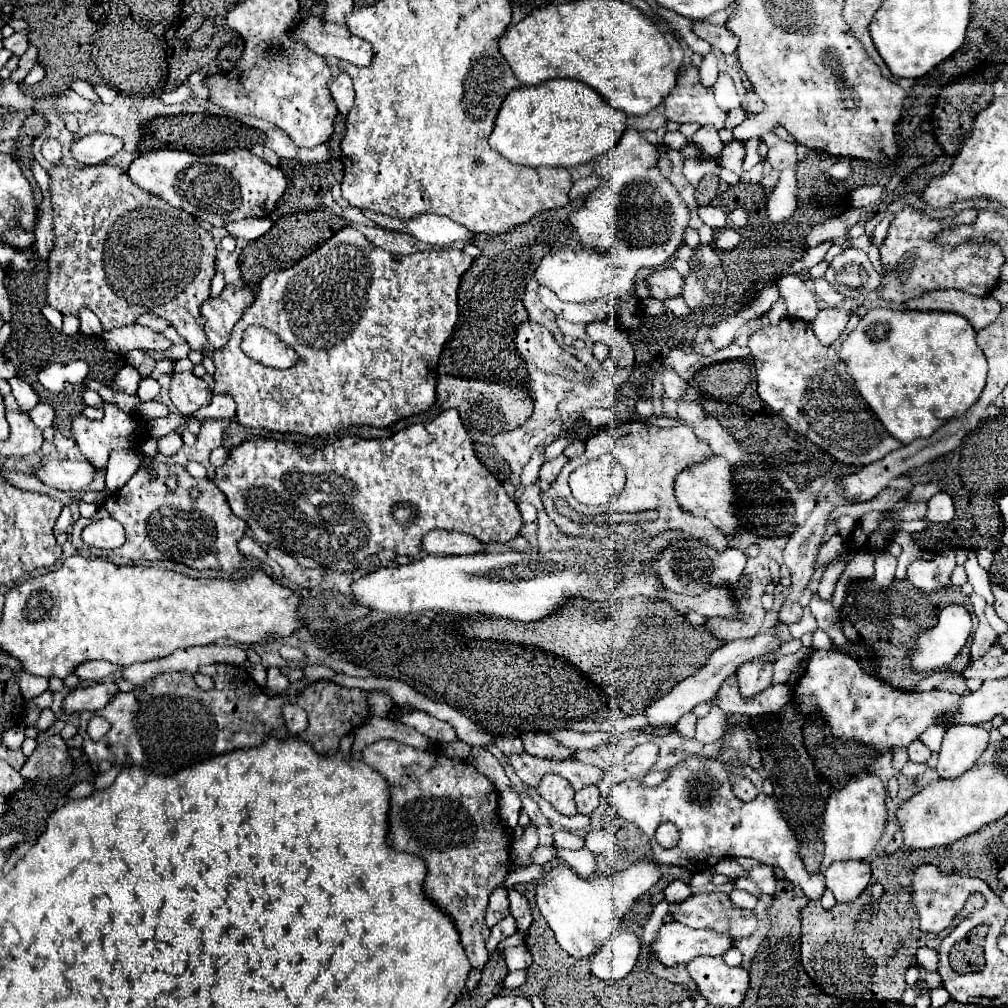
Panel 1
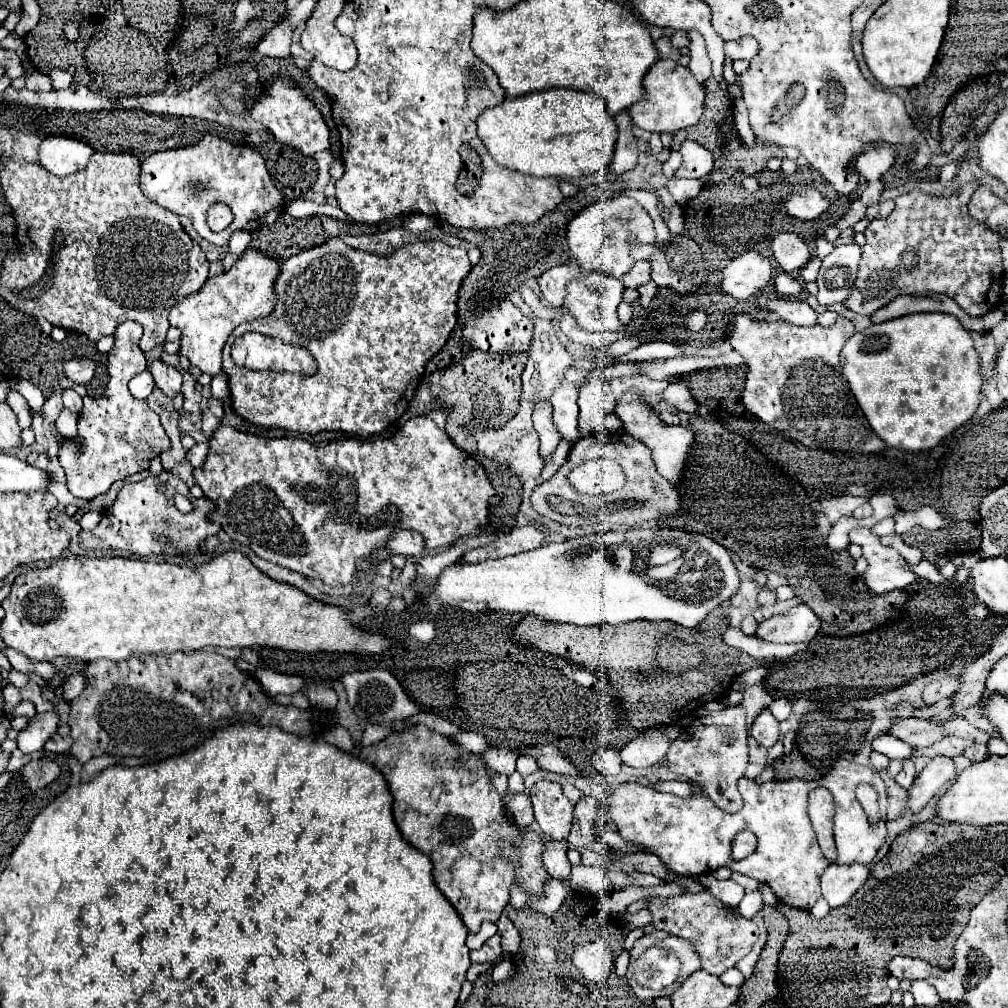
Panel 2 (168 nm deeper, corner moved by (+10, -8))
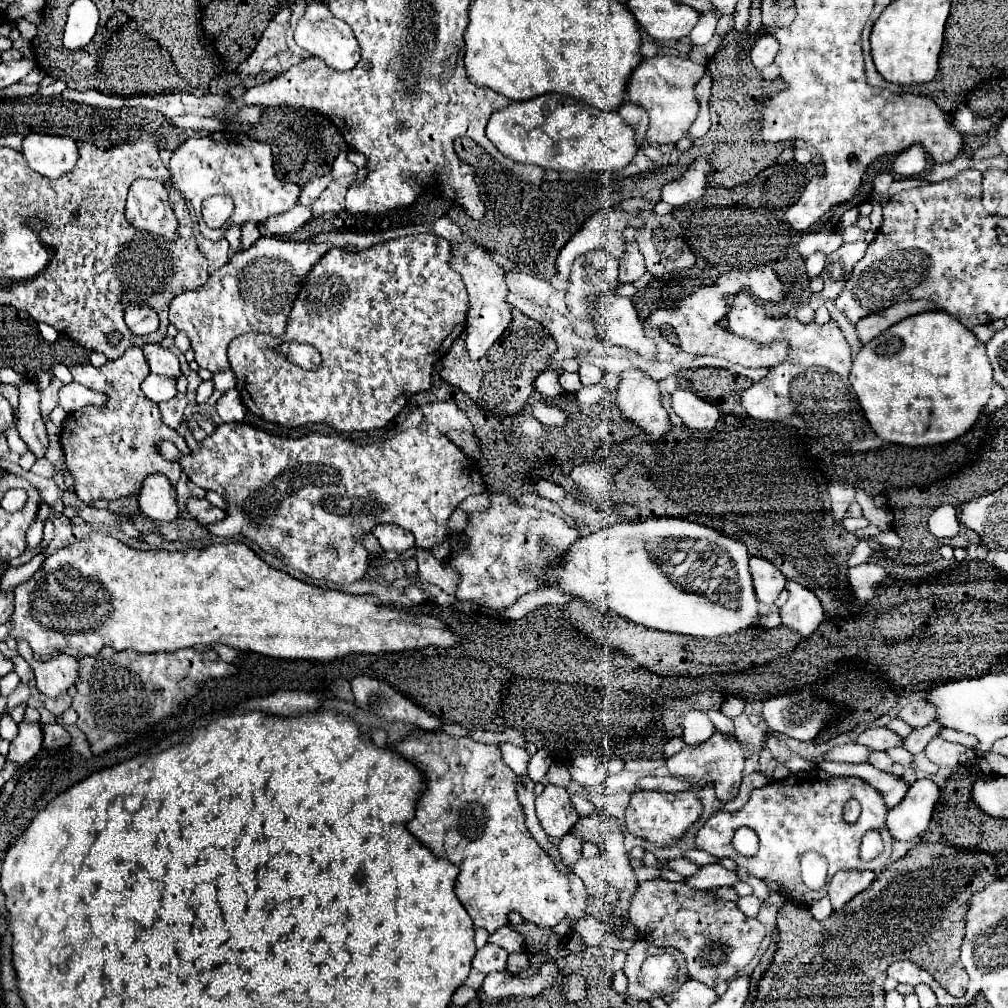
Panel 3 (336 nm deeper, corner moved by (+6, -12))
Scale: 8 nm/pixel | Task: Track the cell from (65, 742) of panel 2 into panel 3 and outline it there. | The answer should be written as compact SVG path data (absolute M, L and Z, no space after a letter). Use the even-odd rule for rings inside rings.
M40 722L40 728L42 728L42 744L44 748L58 748L58 746L68 746L70 744L70 734L64 730L62 724L58 722L52 722L52 724L42 724Z

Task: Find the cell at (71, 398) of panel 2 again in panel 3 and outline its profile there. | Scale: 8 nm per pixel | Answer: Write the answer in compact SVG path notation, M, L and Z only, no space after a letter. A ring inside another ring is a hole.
M70 382L70 384L66 384L66 386L62 386L58 390L58 404L60 404L60 408L64 408L64 412L80 410L86 404L104 406L106 402L108 402L108 396L106 394L86 390L84 386L80 386L76 382Z

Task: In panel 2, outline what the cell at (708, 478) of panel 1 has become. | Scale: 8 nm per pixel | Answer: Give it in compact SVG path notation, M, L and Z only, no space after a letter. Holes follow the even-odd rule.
M630 390L622 396L622 400L618 402L616 406L616 414L618 418L622 420L624 424L624 430L630 432L636 440L644 442L650 450L652 450L652 456L654 456L654 462L660 460L660 468L658 472L672 484L672 486L680 486L682 484L682 478L684 478L684 472L688 468L688 454L694 446L694 432L692 430L686 430L682 426L666 426L660 422L658 414L648 408L644 404L644 400L638 396L636 390Z

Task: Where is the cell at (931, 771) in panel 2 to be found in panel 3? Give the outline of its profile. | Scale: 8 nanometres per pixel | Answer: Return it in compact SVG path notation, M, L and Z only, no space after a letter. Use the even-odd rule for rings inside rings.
M924 778L916 780L904 800L886 816L886 828L898 842L910 842L928 830L934 804L940 798L940 788Z

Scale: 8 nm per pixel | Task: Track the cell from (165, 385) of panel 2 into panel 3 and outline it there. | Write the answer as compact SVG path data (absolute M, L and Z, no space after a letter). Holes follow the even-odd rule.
M146 344L142 350L144 350L144 356L150 362L150 370L154 374L162 374L162 376L170 376L170 378L178 380L178 376L182 372L180 372L180 364L178 364L178 358L174 352L170 352L162 344Z

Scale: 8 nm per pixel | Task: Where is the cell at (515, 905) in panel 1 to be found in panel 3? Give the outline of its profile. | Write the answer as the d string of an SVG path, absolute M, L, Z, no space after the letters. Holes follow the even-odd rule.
M502 926L498 928L494 934L490 934L488 938L490 944L496 944L508 952L522 952L522 944L524 944L524 938L510 926Z

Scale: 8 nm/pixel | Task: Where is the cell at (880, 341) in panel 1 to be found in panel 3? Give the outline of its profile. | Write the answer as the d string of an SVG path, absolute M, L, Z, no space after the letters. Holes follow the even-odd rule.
M930 310L900 320L864 344L852 362L850 384L878 438L904 446L930 446L950 442L970 430L988 402L992 370L984 344L966 326L942 310Z

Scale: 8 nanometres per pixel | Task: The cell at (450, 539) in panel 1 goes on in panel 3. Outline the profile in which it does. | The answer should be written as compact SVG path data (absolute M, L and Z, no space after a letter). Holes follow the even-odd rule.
M376 524L372 528L372 534L378 538L384 550L394 550L394 552L406 552L414 546L414 536L406 534L400 526L394 524Z

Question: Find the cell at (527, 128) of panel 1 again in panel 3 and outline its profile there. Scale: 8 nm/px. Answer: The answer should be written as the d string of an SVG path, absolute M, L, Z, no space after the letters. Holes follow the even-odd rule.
M544 94L526 102L512 102L490 116L486 134L504 156L546 170L622 170L638 152L636 130L618 112L598 110L564 94Z

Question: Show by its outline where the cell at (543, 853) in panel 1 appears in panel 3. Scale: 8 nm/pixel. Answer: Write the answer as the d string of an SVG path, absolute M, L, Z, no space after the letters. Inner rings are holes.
M566 834L562 840L560 840L560 844L558 844L558 850L560 850L560 854L562 854L562 860L564 860L564 864L566 866L570 866L572 868L572 864L582 856L582 844L584 844L584 840L582 838L578 838L576 834Z

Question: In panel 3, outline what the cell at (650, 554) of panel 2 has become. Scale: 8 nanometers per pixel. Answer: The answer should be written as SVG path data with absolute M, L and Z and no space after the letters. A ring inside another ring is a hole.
M672 516L648 518L644 522L618 522L582 536L570 548L570 554L566 554L566 562L562 570L558 570L558 580L554 588L572 592L602 612L610 610L636 624L664 632L716 638L748 630L760 620L746 546L716 528Z

